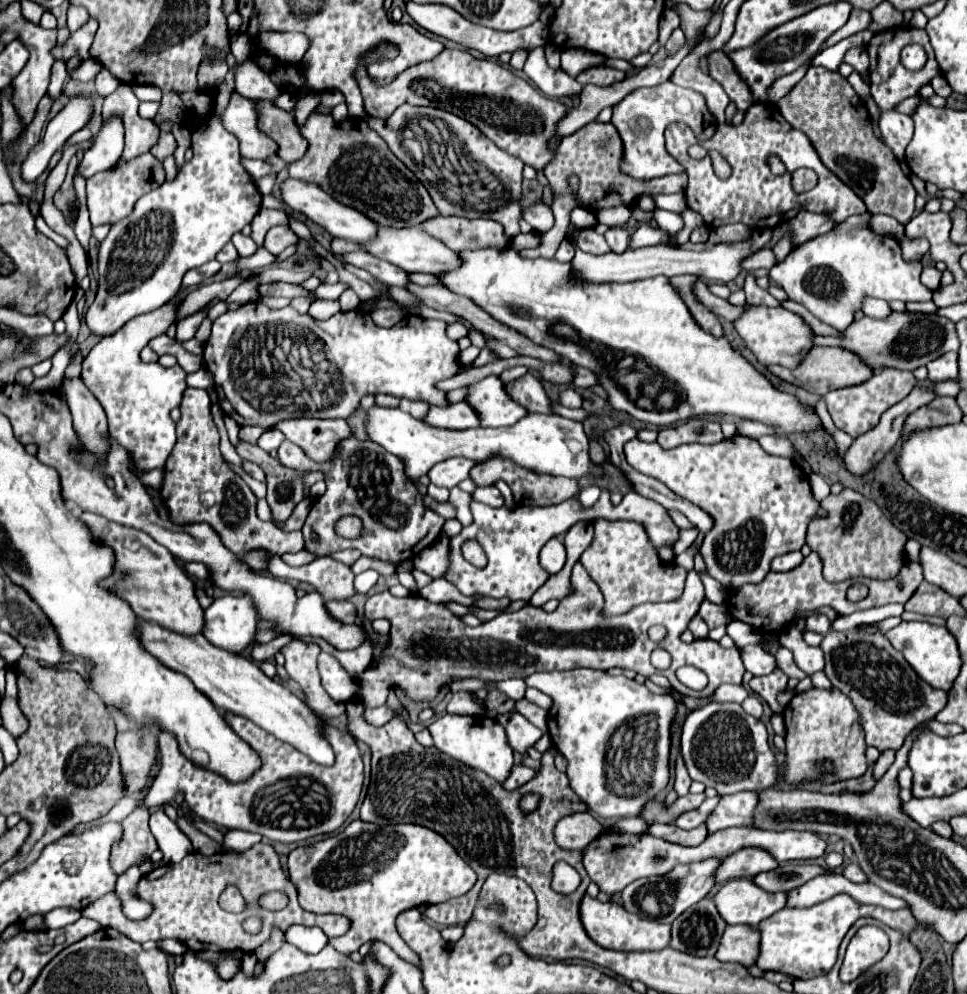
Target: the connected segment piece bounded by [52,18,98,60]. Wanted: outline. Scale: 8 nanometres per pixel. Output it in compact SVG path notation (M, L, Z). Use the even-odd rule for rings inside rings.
M90 18L90 22L88 22L86 26L82 26L78 32L74 32L74 34L70 36L70 40L68 40L68 44L66 44L64 48L60 48L60 46L53 48L52 55L54 58L64 58L64 60L68 60L68 58L74 56L74 54L80 54L82 60L90 58L88 48L90 48L90 44L92 44L92 38L94 38L94 34L96 34L96 28L98 28L98 22Z

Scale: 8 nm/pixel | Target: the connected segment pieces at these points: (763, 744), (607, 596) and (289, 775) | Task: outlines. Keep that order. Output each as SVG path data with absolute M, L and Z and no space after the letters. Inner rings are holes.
M734 702L706 704L686 718L682 728L682 758L692 780L712 786L720 794L766 790L776 780L778 764L768 744L766 726Z
M596 518L592 520L592 524L596 532L594 542L580 556L580 564L588 570L598 586L600 578L606 578L602 584L604 616L620 616L644 602L672 602L682 596L688 570L662 562L658 554L654 554L646 530L640 524L604 518Z
M226 714L226 722L264 760L262 768L252 778L248 778L242 784L230 784L228 780L214 772L196 768L194 764L190 764L190 760L184 760L184 756L178 750L176 738L168 732L160 732L158 734L160 770L148 794L140 800L134 800L132 796L122 798L104 818L92 820L90 824L78 824L70 834L80 834L90 828L98 828L104 822L120 824L136 808L152 810L162 808L164 804L174 804L178 792L184 794L184 802L192 812L196 812L196 816L216 822L224 828L258 832L276 842L300 842L310 836L328 834L338 830L348 820L348 816L358 804L364 782L362 758L356 740L350 734L344 734L334 726L326 726L326 738L336 754L336 764L320 766L294 746L278 740L270 732L264 732L250 720L244 720L242 716ZM300 782L308 782L308 786L302 786Z

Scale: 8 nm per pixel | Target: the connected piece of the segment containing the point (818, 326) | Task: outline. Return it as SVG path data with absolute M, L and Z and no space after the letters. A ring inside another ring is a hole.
M792 300L782 301L781 306L786 308L787 310L790 310L791 312L794 312L796 314L799 314L810 324L810 327L816 334L820 335L826 335L826 336L834 336L834 338L842 338L842 332L838 332L838 330L832 328L831 326L828 326L824 324L823 322L820 322L815 316L813 316L804 306L801 304L798 304Z

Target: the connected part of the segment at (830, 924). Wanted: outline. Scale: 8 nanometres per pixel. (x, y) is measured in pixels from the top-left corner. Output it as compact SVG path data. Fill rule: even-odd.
M838 894L834 898L828 898L820 904L814 904L810 908L784 908L770 916L768 920L760 922L760 956L758 956L758 966L762 970L772 970L772 972L782 972L792 978L816 978L822 976L824 972L830 972L832 966L836 964L838 958L838 946L848 932L848 928L862 916L872 916L886 926L898 930L904 934L904 938L910 938L910 934L916 928L932 928L930 924L920 924L910 910L886 910L880 906L864 906L854 902L846 894Z

